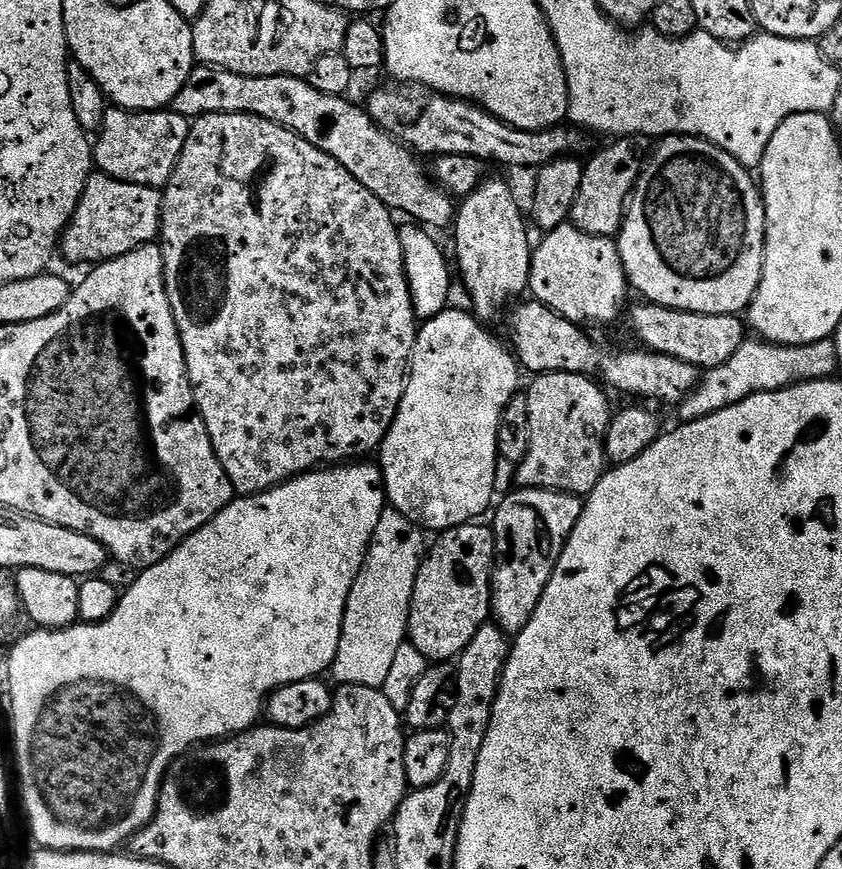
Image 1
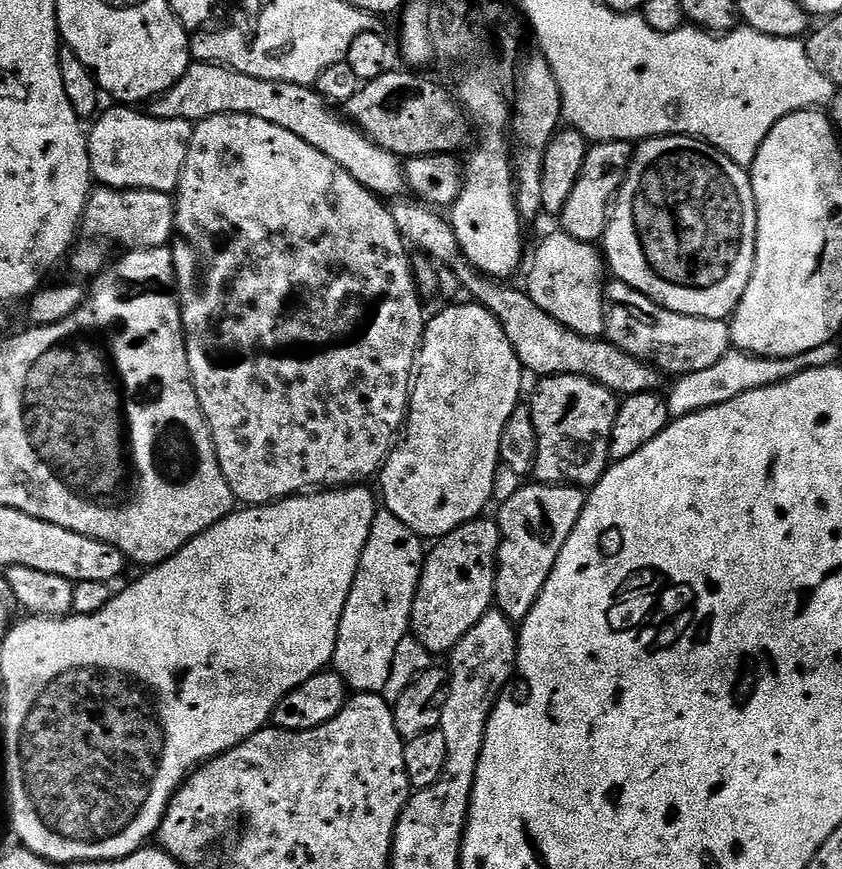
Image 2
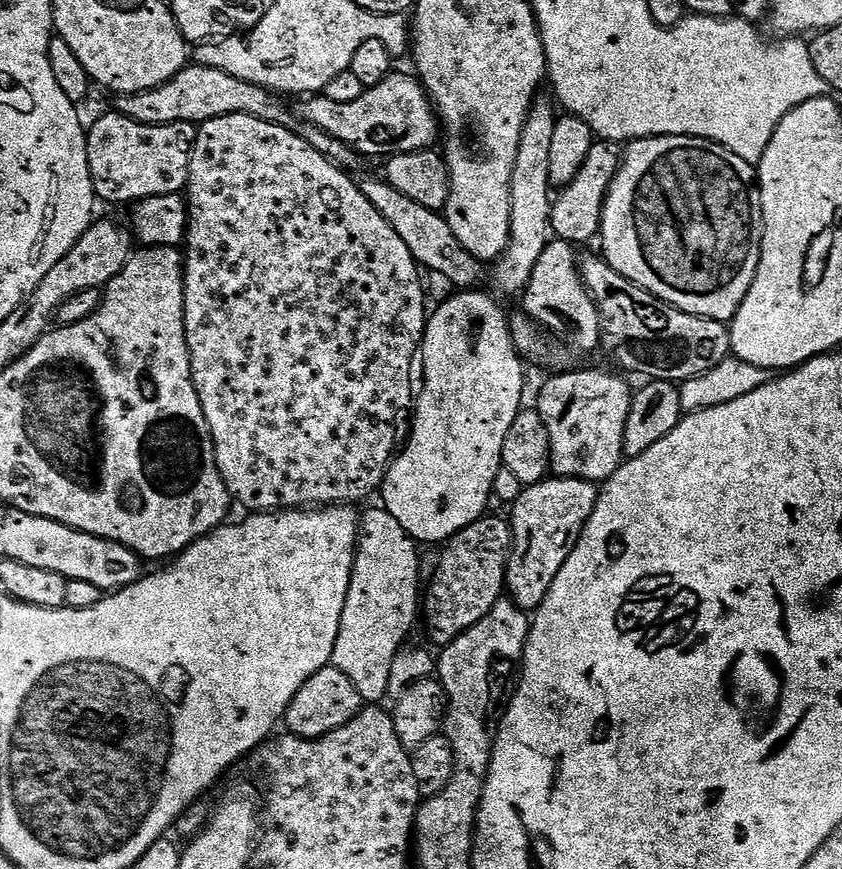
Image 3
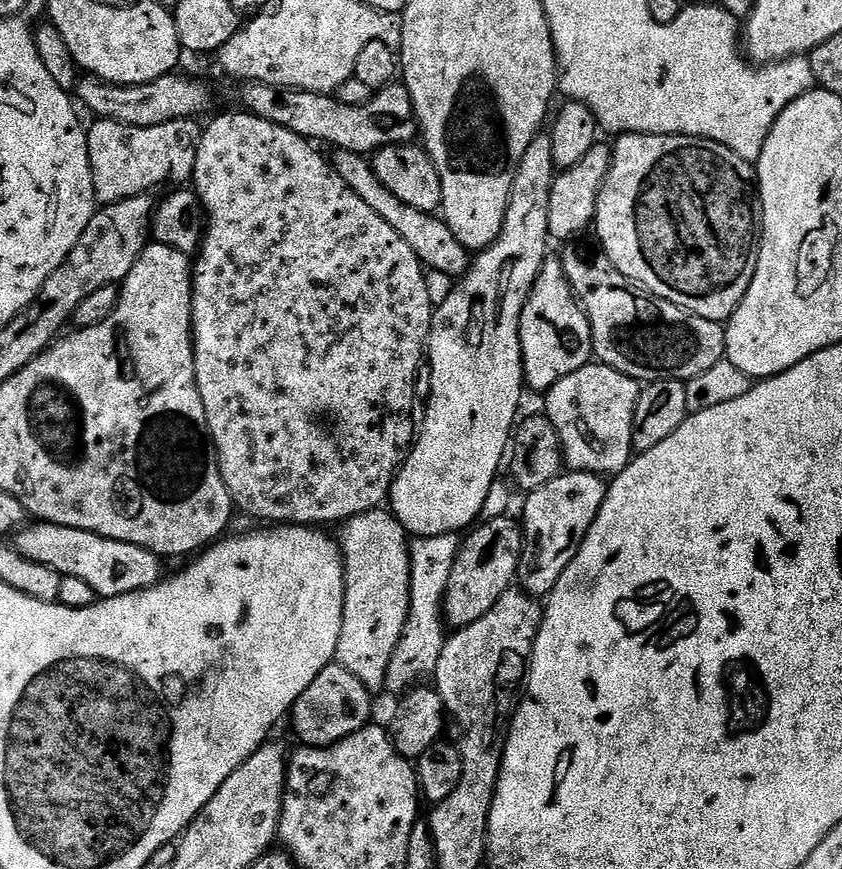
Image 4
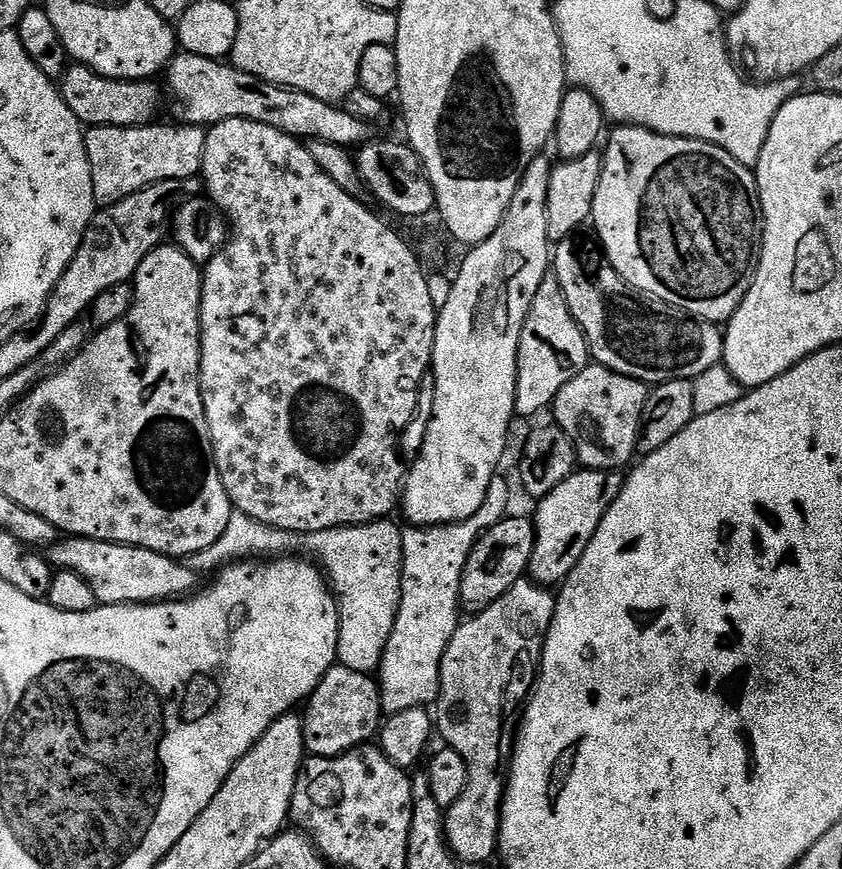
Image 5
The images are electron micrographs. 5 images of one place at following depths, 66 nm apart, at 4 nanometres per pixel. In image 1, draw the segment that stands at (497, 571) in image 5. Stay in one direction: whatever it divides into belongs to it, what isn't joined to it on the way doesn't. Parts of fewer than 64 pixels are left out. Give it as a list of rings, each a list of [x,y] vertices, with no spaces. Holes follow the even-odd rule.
[[[473,522],[463,524],[457,528],[451,528],[449,532],[439,533],[436,545],[427,549],[426,555],[420,562],[418,570],[418,578],[414,582],[414,594],[410,602],[410,614],[408,615],[408,635],[406,640],[418,648],[419,653],[425,656],[429,662],[452,662],[459,657],[461,652],[466,650],[466,646],[470,646],[470,638],[474,638],[474,634],[478,634],[478,630],[489,623],[490,613],[492,610],[492,566],[496,559],[496,539],[492,533],[491,527],[484,522]]]

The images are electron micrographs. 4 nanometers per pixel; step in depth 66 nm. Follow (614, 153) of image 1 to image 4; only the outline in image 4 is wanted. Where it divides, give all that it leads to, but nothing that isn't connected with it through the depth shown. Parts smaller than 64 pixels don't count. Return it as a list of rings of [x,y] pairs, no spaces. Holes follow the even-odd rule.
[[[597,142],[589,152],[583,156],[578,166],[563,169],[557,175],[550,190],[550,218],[548,219],[548,234],[553,241],[572,242],[584,231],[591,229],[596,222],[596,207],[602,186],[606,182],[606,174],[610,174],[612,165],[611,143]]]

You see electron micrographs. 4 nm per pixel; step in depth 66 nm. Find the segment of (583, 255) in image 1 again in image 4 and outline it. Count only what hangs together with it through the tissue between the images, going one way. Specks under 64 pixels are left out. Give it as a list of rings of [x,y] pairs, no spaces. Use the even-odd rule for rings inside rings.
[[[545,259],[538,278],[532,283],[520,319],[520,353],[524,359],[524,383],[539,394],[547,393],[566,374],[582,370],[593,359],[592,331],[588,316],[576,299],[559,259]]]

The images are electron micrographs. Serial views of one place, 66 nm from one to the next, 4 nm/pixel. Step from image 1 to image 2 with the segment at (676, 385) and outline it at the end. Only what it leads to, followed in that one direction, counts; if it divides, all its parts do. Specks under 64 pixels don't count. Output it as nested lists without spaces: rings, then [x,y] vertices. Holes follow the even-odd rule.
[[[396,198],[391,201],[394,226],[398,226],[400,237],[404,243],[416,248],[427,259],[437,265],[445,264],[456,275],[456,280],[469,292],[471,299],[480,304],[506,330],[506,338],[510,338],[510,346],[514,346],[514,354],[520,359],[520,366],[525,373],[546,376],[584,376],[587,380],[598,382],[610,391],[627,398],[634,394],[657,391],[661,386],[662,373],[651,364],[644,364],[638,358],[626,354],[618,346],[614,346],[607,338],[583,336],[550,318],[534,298],[530,298],[523,287],[511,288],[511,283],[503,279],[486,276],[480,273],[464,256],[462,246],[452,229],[451,219],[444,220],[439,211],[423,206],[410,198]]]

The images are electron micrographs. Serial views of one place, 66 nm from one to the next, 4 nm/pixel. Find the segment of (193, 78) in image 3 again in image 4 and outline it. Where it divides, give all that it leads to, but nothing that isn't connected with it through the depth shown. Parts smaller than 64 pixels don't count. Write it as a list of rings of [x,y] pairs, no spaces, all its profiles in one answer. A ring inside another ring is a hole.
[[[169,74],[154,82],[138,86],[106,84],[103,80],[84,78],[77,83],[74,96],[81,105],[84,103],[93,112],[93,117],[139,128],[162,126],[175,120],[200,118],[203,112],[211,113],[213,111],[211,90],[200,80],[191,80],[188,76],[180,75]]]

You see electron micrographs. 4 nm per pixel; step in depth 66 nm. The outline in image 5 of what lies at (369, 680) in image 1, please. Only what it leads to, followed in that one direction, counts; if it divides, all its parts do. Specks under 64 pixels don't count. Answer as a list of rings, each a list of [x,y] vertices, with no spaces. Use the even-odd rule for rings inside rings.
[[[233,511],[222,538],[218,538],[214,546],[206,546],[206,550],[187,557],[186,563],[197,573],[212,574],[225,564],[238,560],[279,558],[299,552],[307,554],[326,573],[326,579],[338,597],[340,629],[337,661],[350,670],[372,674],[382,662],[383,651],[398,618],[402,594],[403,534],[401,525],[396,525],[394,521],[385,518],[369,524],[354,524],[350,528],[331,528],[300,535],[271,528],[246,514]]]

